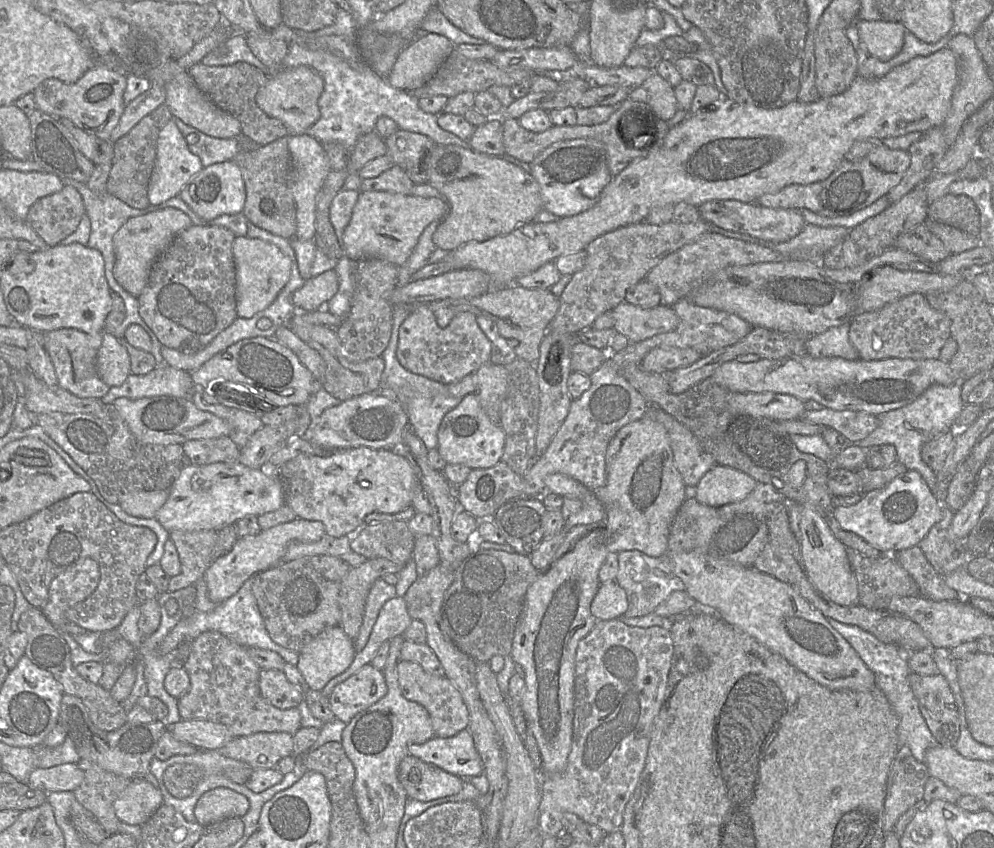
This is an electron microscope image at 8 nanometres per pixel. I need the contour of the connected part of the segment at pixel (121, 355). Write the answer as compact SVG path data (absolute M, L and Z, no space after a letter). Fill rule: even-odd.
M103 332L102 345L96 358L100 379L110 388L120 386L131 374L131 362L127 349L112 333Z

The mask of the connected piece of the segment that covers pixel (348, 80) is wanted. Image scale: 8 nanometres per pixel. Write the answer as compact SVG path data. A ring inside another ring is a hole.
M339 7L336 19L330 26L308 33L299 33L296 43L289 43L288 53L282 61L282 69L308 66L317 71L324 81L323 92L318 100L320 118L307 130L307 134L321 143L338 142L349 149L353 149L360 136L375 131L375 125L381 116L394 120L402 130L421 133L432 139L436 145L458 145L470 147L455 134L442 129L438 122L438 114L423 111L418 98L407 91L392 87L386 78L379 76L365 62L360 61L358 67L350 64L340 56L318 49L312 50L302 46L305 38L315 38L323 35L337 35L345 39L356 40L356 23L350 11Z

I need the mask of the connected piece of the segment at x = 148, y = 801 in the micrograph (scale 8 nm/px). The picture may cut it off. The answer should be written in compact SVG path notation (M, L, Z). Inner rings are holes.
M145 778L133 779L114 802L120 821L142 826L163 805L158 783Z

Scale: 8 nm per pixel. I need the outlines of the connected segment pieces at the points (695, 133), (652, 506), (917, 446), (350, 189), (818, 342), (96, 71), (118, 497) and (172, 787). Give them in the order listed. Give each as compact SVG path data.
M945 47L931 55L915 57L878 79L857 75L843 93L810 103L796 100L780 108L766 109L722 97L670 128L656 149L652 149L645 157L633 160L618 175L613 176L597 202L588 210L554 222L532 221L521 224L508 234L485 241L470 241L449 252L442 261L450 263L455 270L482 270L492 277L494 289L504 288L515 284L520 276L533 272L548 262L554 262L566 253L584 250L599 236L645 221L654 207L673 206L679 202L699 207L712 200L756 203L760 196L776 193L792 184L805 185L823 181L838 167L857 141L883 140L942 127L948 116L958 79L957 58L951 49Z
M644 416L623 426L610 440L606 451L605 483L594 490L595 497L604 508L604 518L596 523L577 525L568 531L549 565L539 571L526 591L510 655L525 672L525 687L521 695L526 719L523 741L540 778L562 772L567 764L573 733L576 649L579 641L597 623L590 605L600 585L599 569L612 552L637 550L650 557L665 554L670 526L687 499L685 487L675 467L668 434L662 424Z
M961 383L952 385L933 384L917 399L901 408L878 415L878 426L866 438L851 445L869 449L882 444L893 445L897 451L897 462L903 464L908 471L920 473L929 489L936 495L936 473L922 460L922 446L933 438L956 428L956 420L964 403L961 400Z
M359 173L350 174L337 195L334 197L330 207L330 220L334 227L338 241L343 245L343 233L349 224L353 208L360 194L362 178Z
M850 323L831 327L806 341L806 353L814 358L840 357L846 360L859 359L857 349L849 340Z
M95 56L95 58L96 58L96 63L90 69L88 69L82 75L82 77L80 79L78 79L74 83L65 83L65 82L63 82L63 81L61 81L61 80L59 80L57 78L48 78L48 79L44 80L33 91L34 99L35 99L36 108L41 110L42 112L44 112L44 113L46 113L46 114L48 114L50 116L53 116L53 117L55 117L57 119L62 119L62 118L69 119L70 121L73 122L74 125L76 125L77 127L81 128L82 130L84 130L88 134L92 134L92 135L94 135L95 137L97 137L99 139L102 139L102 140L105 140L105 141L109 141L111 133L115 129L115 127L118 125L119 120L120 120L120 118L122 116L122 113L124 111L124 108L127 105L123 101L123 93L124 93L125 88L126 88L127 74L123 73L122 71L111 70L105 64L98 63L97 56Z
M114 404L104 405L102 410L99 413L94 413L94 415L62 412L38 414L35 415L35 424L40 425L45 433L87 472L95 481L103 497L112 504L120 504L123 496L132 492L169 490L178 479L182 467L190 464L180 444L156 445L138 440Z
M178 763L165 769L163 784L173 797L183 799L190 796L206 776L207 773L202 767Z

